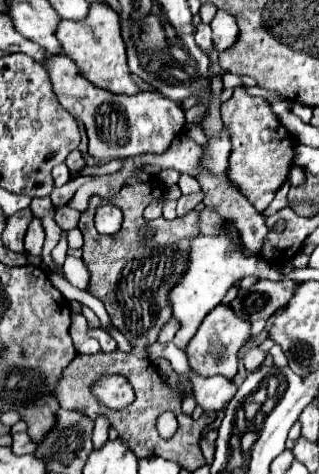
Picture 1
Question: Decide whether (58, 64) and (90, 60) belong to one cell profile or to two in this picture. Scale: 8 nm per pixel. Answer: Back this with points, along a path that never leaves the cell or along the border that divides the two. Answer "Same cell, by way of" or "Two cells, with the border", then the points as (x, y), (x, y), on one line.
Two cells, with the border (62, 53), (75, 62), (79, 75), (84, 77), (84, 80), (90, 81), (96, 88), (130, 96), (136, 95), (140, 91)

